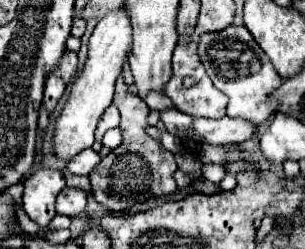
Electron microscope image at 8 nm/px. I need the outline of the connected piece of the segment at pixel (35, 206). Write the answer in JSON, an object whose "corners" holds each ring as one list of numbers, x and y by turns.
{"corners":[[37,169,29,179,25,179,23,189,23,209,31,221,45,227,55,217,55,197,65,187,65,177,61,171]]}

